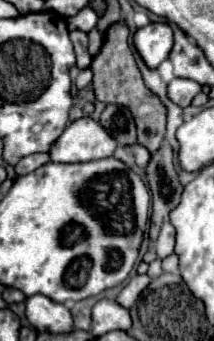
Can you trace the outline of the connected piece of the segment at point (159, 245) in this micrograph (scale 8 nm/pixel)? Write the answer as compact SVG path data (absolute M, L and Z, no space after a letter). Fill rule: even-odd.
M166 221L166 223L162 225L162 231L160 231L158 239L156 239L156 253L158 253L158 257L164 259L164 257L172 255L172 253L174 253L174 245L176 245L174 227L170 225L170 221Z

